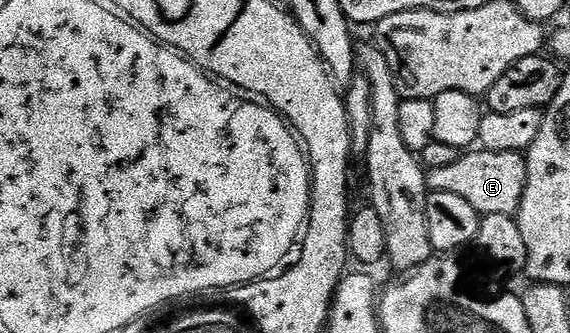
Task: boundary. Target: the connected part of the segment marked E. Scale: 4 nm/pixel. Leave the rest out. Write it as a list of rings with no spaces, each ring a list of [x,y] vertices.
[[[469,149],[462,154],[455,165],[443,169],[428,169],[425,180],[432,193],[455,193],[463,197],[467,205],[477,210],[477,214],[516,216],[517,206],[521,204],[523,189],[527,185],[527,165],[525,155],[520,151],[495,153],[480,149]]]

